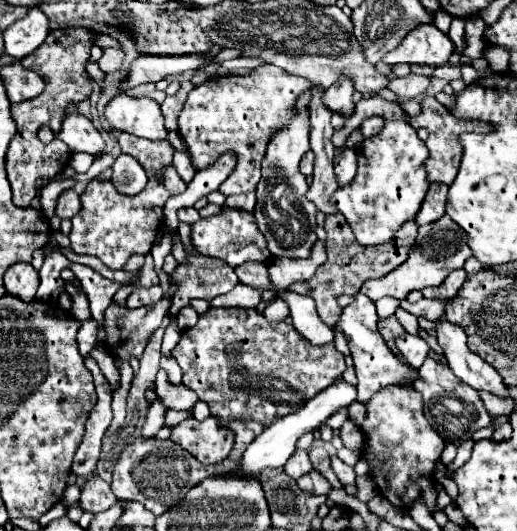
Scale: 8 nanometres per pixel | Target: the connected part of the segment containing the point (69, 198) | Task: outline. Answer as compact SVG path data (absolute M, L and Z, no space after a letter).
M66 189L60 193L58 197L58 205L56 205L56 215L60 219L72 219L76 213L80 211L80 197L74 189Z

